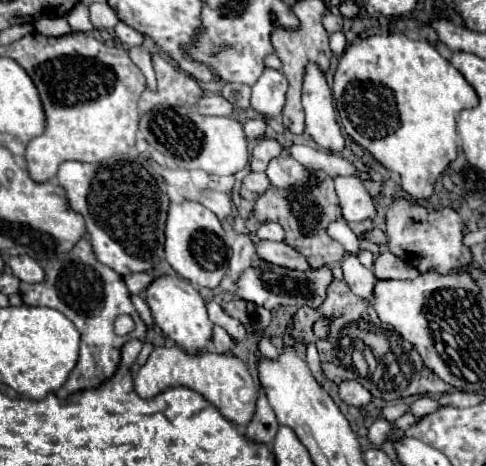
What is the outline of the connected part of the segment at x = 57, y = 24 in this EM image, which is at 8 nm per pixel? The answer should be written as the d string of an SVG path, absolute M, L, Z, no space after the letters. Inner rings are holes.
M61 16L61 18L41 18L33 26L43 36L65 36L65 34L73 32L65 16Z

